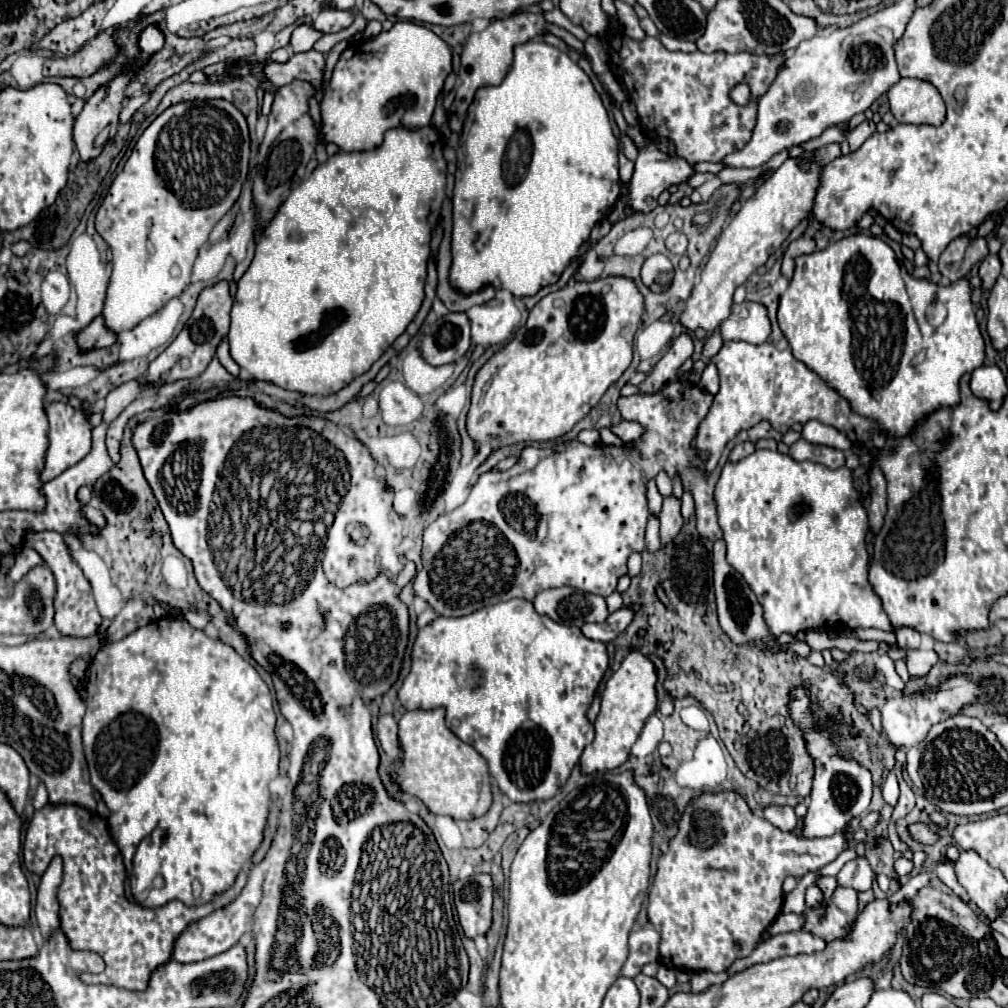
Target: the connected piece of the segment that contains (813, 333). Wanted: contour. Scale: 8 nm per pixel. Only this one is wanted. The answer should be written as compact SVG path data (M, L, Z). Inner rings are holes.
M855 234L855 236L843 238L839 242L833 242L825 250L817 250L813 254L799 256L795 260L795 274L791 278L791 284L785 290L785 294L781 296L779 310L777 310L777 320L779 320L779 328L783 330L785 338L789 340L793 356L799 362L803 362L805 366L809 366L813 372L817 372L831 388L839 390L839 394L843 394L843 398L849 400L851 408L857 414L863 414L867 418L875 418L875 422L879 422L881 430L885 430L887 434L907 434L907 430L911 430L911 426L915 426L915 422L919 422L919 418L923 414L929 414L931 410L935 410L935 406L957 406L959 404L959 378L965 372L973 372L975 368L983 366L983 362L985 362L985 342L983 342L979 324L975 320L969 280L961 278L961 280L957 280L957 282L948 286L937 285L930 280L919 280L919 278L907 274L905 266L901 266L897 262L897 256L895 256L893 248L889 244L885 244L883 240L875 238L875 236ZM934 304L945 304L947 312L949 312L947 320L937 328L927 319L929 308Z

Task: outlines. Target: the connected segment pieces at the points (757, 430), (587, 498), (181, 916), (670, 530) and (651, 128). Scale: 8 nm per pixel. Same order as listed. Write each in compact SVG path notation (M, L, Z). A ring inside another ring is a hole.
M765 421L758 423L750 429L741 431L726 446L725 450L722 453L718 466L724 466L724 464L728 460L730 452L737 444L747 441L756 443L759 439L764 438L767 434L769 434L769 436L772 436L772 427L770 425L767 425L767 422Z
M673 380L669 384L665 384L657 394L653 396L643 396L643 394L635 394L629 398L619 398L617 408L623 416L623 420L635 420L639 424L643 424L647 428L647 432L643 434L643 438L639 442L627 444L623 448L615 448L615 446L585 446L581 442L569 442L567 446L559 446L555 448L557 452L553 452L551 456L547 456L547 450L541 448L533 448L527 446L519 458L519 462L509 470L509 472L487 472L483 474L477 484L471 488L469 498L465 500L465 504L461 504L457 510L447 512L443 516L439 516L433 524L429 524L423 532L423 552L421 552L421 560L423 560L423 568L421 572L417 572L415 580L413 580L413 590L415 596L423 598L425 602L429 602L429 606L439 614L439 616L467 616L475 610L481 610L485 606L491 604L499 604L503 600L511 600L511 598L523 598L523 600L533 600L537 592L547 590L547 588L559 588L559 586L575 586L579 590L591 592L591 594L599 594L603 598L607 598L609 594L615 592L617 588L617 580L621 576L627 574L627 558L631 552L643 552L645 550L645 526L647 526L647 516L649 516L649 508L647 508L647 498L645 498L645 484L649 478L653 478L659 470L665 470L669 476L673 476L675 472L681 474L683 486L685 490L693 492L695 498L695 514L697 514L697 530L699 534L703 534L709 540L719 540L719 522L717 522L717 506L715 506L714 490L719 480L719 472L717 468L709 474L709 478L705 476L705 468L703 468L703 458L699 456L699 450L693 446L693 440L697 438L699 426L703 422L703 418L709 414L709 408L713 404L713 396L709 392L701 392L699 386L691 384L691 382L681 382L681 380Z
M47 804L43 810L37 810L33 820L29 822L27 836L22 844L22 854L23 863L27 866L27 870L35 870L35 872L47 870L53 856L60 856L64 861L62 882L57 890L57 900L61 906L61 912L59 912L61 930L65 932L73 950L91 950L91 952L97 952L105 960L105 970L101 974L81 972L79 978L85 984L109 984L109 986L119 986L119 988L135 990L135 992L147 990L151 972L171 960L177 936L191 922L199 922L201 918L213 914L215 910L229 906L241 894L241 890L247 882L247 870L241 870L235 884L227 892L223 892L219 898L215 898L215 902L209 902L207 906L187 908L181 902L169 902L167 906L155 908L155 910L141 908L139 904L129 902L125 898L125 876L127 874L125 874L123 860L119 856L119 850L117 850L115 842L111 840L105 818L99 818L97 812L89 812L89 810L75 806L75 804L65 804L65 806L63 804L61 806Z
M665 496L663 498L663 508L659 512L661 520L661 542L671 542L675 534L679 534L683 526L683 516L681 516L681 500L677 496Z
M619 36L617 44L617 58L613 60L615 74L627 84L627 90L633 92L633 100L639 112L639 122L645 132L657 136L657 138L667 138L675 144L675 154L685 158L691 164L697 162L721 162L727 154L741 150L749 138L751 130L755 126L755 102L757 98L751 100L747 106L735 106L729 98L729 90L737 82L747 82L753 90L753 96L763 94L767 86L771 84L771 78L775 78L777 70L777 56L757 56L751 52L739 52L739 54L725 54L725 60L719 64L717 54L705 54L705 52L671 52L667 50L657 38L647 38L645 44Z

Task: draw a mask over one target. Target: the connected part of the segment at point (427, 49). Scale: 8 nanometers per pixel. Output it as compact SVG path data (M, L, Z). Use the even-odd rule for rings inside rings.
M397 22L389 32L381 32L373 40L351 44L339 58L331 82L321 100L319 134L325 144L333 142L345 152L373 150L383 142L383 134L391 128L419 130L431 124L437 96L443 90L445 78L451 74L451 50L429 28L413 22Z

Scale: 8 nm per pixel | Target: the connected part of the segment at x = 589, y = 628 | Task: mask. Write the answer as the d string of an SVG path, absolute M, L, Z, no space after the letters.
M621 608L621 610L613 612L605 622L599 622L599 624L583 624L581 626L581 632L589 640L597 640L597 642L605 642L607 644L607 642L615 640L629 626L629 622L633 620L633 612L635 610Z

